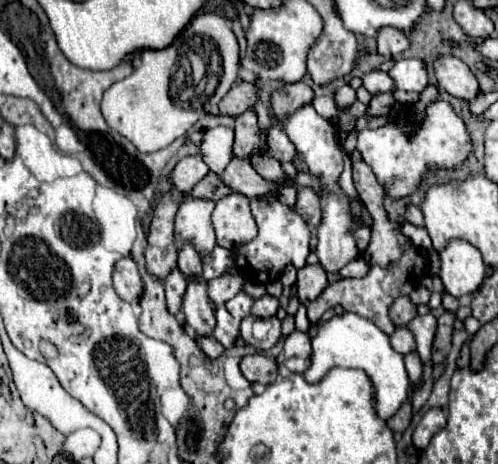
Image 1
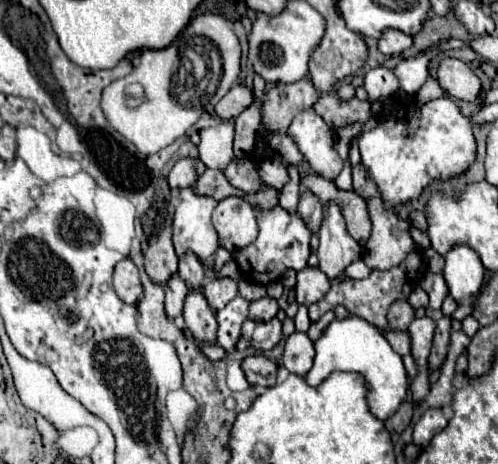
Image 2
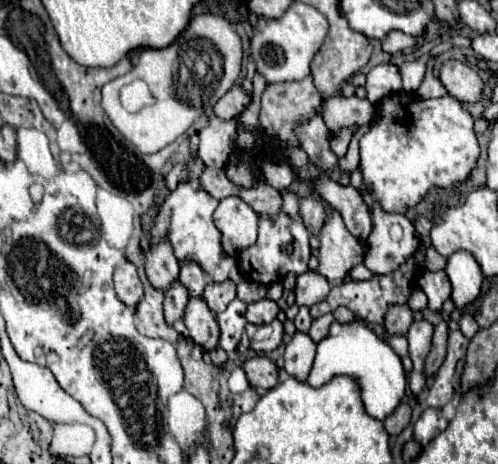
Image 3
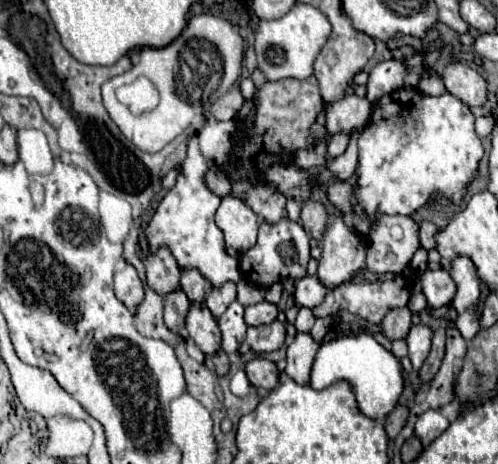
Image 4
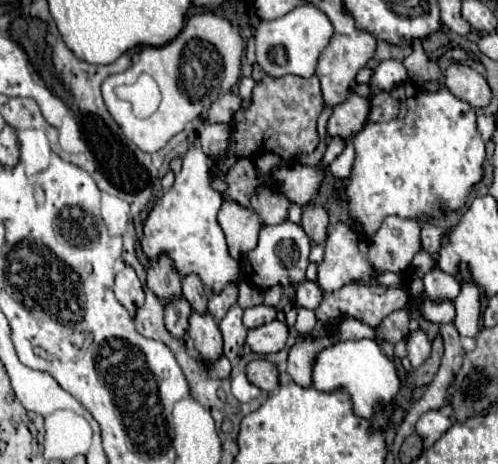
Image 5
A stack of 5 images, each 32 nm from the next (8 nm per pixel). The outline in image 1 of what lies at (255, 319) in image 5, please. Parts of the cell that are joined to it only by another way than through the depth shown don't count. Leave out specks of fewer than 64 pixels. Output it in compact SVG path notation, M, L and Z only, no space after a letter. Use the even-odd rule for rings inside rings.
M264 294L262 298L258 298L256 302L254 302L254 306L252 306L252 314L254 316L264 316L264 318L268 318L268 316L274 316L276 314L276 310L278 310L278 298L274 298L274 296L270 296L270 294Z

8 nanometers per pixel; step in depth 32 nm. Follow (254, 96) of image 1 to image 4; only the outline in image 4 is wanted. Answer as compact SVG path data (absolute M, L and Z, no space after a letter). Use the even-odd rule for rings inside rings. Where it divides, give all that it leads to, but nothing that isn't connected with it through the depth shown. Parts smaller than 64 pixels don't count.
M232 88L220 100L216 100L216 104L212 104L210 112L216 120L232 120L232 118L236 118L236 114L240 112L244 102L246 102L246 98L242 96L242 92L238 88Z

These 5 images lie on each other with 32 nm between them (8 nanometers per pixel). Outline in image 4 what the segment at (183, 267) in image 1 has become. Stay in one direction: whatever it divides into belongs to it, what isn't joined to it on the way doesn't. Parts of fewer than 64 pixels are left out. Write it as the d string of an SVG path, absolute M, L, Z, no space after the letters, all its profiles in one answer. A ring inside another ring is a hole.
M184 268L180 274L180 286L184 288L184 292L188 292L190 300L204 302L204 292L206 292L208 282L204 280L198 268Z

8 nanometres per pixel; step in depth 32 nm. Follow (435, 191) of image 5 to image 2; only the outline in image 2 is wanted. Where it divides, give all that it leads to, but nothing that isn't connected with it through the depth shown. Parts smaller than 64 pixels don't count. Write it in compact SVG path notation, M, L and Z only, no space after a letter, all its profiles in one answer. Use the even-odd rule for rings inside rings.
M394 98L384 112L384 122L374 128L366 130L358 136L358 148L362 154L362 164L368 168L370 176L376 180L382 200L386 208L392 208L394 204L402 204L414 196L418 196L424 186L428 186L436 178L450 178L454 174L460 174L468 168L468 164L476 156L476 142L472 136L472 122L460 114L460 110L454 106L448 98L438 98L422 108L416 108L414 100L398 100Z

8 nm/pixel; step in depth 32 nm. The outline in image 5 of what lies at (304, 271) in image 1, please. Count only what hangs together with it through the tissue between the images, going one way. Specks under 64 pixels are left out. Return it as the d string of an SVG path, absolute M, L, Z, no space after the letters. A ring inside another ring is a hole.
M304 280L304 282L300 282L300 284L296 286L296 304L314 310L314 308L320 304L320 300L324 298L322 294L324 294L324 292L322 292L322 288L318 286L318 282L314 282L314 280Z

